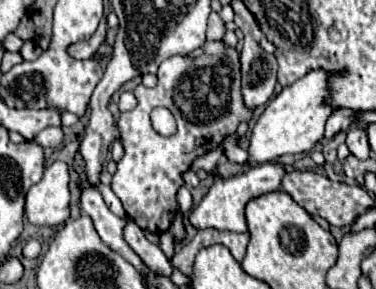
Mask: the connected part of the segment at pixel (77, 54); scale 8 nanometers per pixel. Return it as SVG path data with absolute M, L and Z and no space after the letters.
M103 16L101 24L99 24L99 28L97 28L97 32L95 32L95 36L93 36L91 40L87 40L87 42L71 44L71 46L69 46L69 54L71 54L73 58L77 58L77 60L85 60L85 58L95 56L97 48L99 48L99 46L103 44L103 40L105 40L105 30L107 30L107 20L105 20L105 16Z

